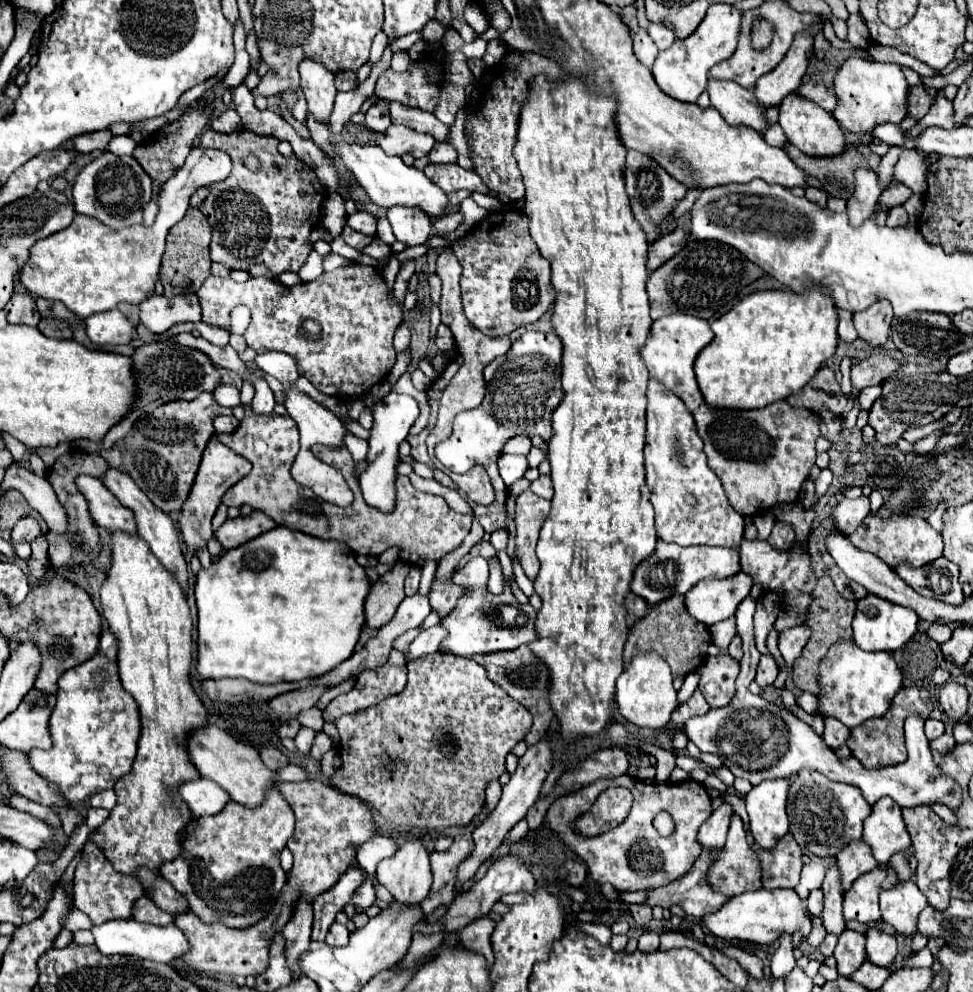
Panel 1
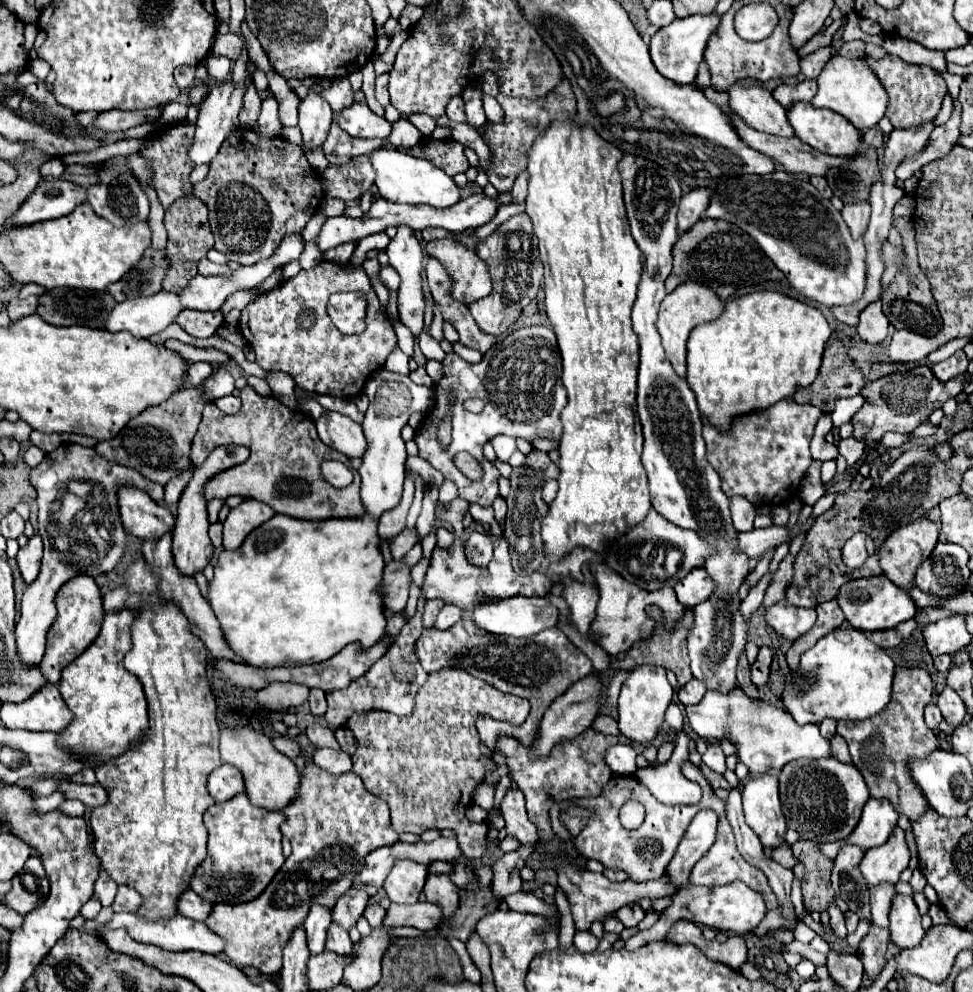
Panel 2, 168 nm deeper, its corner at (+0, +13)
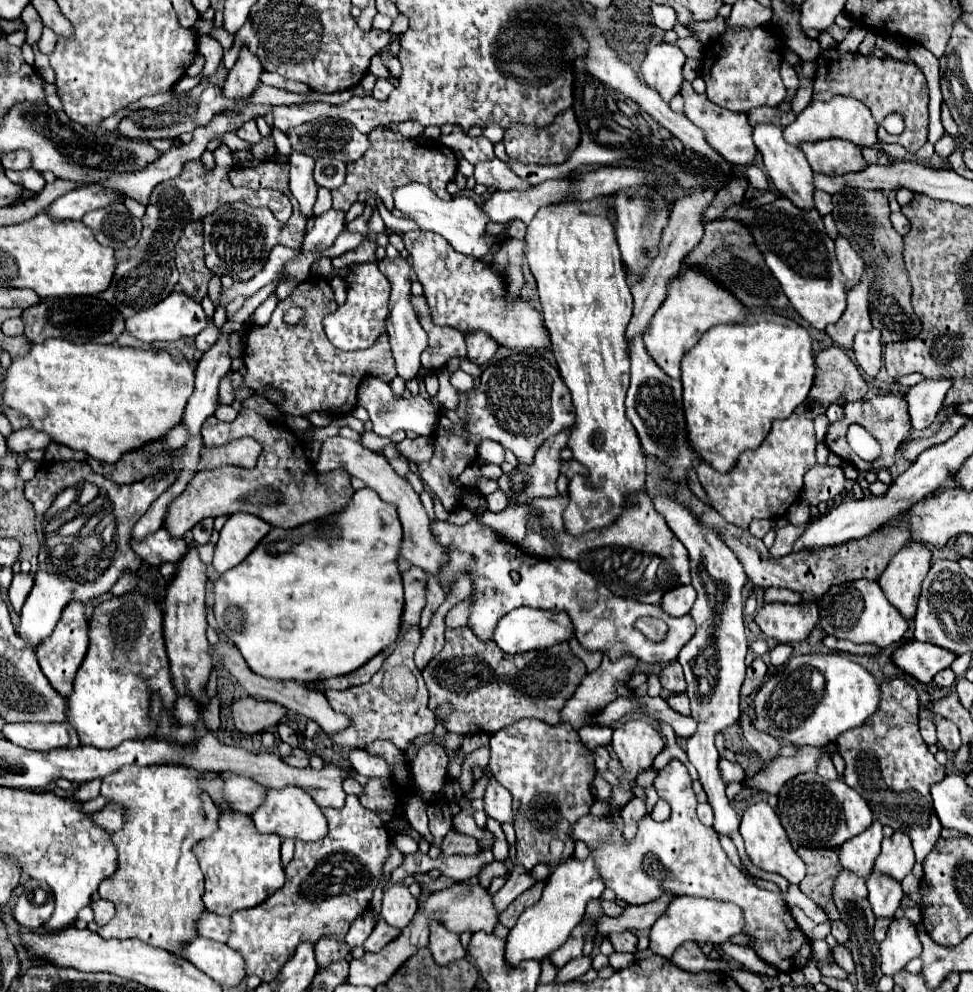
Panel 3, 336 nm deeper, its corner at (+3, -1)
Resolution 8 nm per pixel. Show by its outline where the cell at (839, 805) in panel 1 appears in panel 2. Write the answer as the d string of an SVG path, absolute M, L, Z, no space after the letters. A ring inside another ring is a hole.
M795 759L787 763L779 775L781 803L787 827L795 829L801 839L815 843L843 841L859 823L861 809L869 799L867 783L853 763L829 759Z

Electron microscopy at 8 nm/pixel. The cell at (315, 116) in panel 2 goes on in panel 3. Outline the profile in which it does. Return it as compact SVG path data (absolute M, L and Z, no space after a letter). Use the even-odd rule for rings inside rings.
M292 151L290 155L290 191L296 197L298 205L300 205L300 213L306 219L314 217L314 201L316 201L316 193L318 187L312 179L312 171L314 171L314 159L310 155Z

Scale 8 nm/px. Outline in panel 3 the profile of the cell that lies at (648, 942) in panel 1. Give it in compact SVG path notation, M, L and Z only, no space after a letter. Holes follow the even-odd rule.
M674 897L668 903L666 913L650 927L650 949L656 955L670 957L676 951L676 947L680 947L686 941L720 945L726 943L732 935L740 933L742 927L744 927L742 911L734 903L696 899L696 897Z

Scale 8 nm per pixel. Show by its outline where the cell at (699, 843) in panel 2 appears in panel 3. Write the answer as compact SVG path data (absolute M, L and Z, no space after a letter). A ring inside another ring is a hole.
M670 893L662 895L660 899L648 903L648 905L638 905L638 907L624 907L622 915L618 917L604 917L598 923L598 933L602 937L608 937L610 933L616 931L644 931L654 925L654 921L666 911L668 901L672 899Z

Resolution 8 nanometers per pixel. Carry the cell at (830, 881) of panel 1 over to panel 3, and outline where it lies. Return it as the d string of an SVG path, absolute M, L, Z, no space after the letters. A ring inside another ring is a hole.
M836 945L836 947L834 947L834 959L836 959L836 963L838 963L848 975L854 973L854 961L852 961L850 949L846 949L846 947L842 947L842 945Z

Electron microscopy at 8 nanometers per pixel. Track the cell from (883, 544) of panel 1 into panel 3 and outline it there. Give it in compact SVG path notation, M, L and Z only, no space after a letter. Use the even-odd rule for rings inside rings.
M924 543L904 545L880 575L880 587L886 599L900 611L904 619L916 615L920 585L930 569L930 549Z

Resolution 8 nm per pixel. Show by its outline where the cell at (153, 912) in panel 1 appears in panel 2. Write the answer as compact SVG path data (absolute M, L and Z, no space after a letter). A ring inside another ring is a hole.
M119 885L117 897L113 901L113 911L137 911L141 905L141 895L139 891L127 887L127 885Z

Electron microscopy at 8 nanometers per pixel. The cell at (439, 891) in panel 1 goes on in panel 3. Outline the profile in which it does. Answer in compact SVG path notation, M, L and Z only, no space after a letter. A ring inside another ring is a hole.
M430 923L430 945L428 949L432 951L432 957L440 965L448 965L456 959L466 957L464 947L460 945L460 937L440 923Z

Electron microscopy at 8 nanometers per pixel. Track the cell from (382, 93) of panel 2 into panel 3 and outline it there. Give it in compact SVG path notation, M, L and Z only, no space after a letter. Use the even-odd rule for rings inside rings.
M378 79L376 85L374 85L374 89L372 89L372 97L374 99L386 99L392 89L394 89L394 85L388 79Z

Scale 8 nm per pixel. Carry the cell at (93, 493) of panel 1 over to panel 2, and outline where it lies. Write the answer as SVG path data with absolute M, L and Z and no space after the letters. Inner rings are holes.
M119 487L117 505L125 531L139 539L161 537L175 525L171 511L151 501L151 497L147 497L147 493L143 493L141 489Z

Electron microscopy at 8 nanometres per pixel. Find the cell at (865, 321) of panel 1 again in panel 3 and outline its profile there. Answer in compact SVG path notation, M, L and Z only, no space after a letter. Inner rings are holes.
M872 329L866 333L858 333L854 339L854 355L858 365L864 369L866 375L876 377L882 367L882 343L880 343L880 331Z

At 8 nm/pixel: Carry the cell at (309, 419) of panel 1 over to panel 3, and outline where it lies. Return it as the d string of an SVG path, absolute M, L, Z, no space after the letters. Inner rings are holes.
M336 435L336 437L328 437L322 443L320 459L316 461L314 469L320 471L320 473L328 473L328 471L334 471L334 469L344 469L352 477L362 479L366 483L366 487L374 489L380 495L382 501L394 503L396 509L398 509L402 527L404 527L404 541L402 541L402 551L400 551L402 557L406 557L412 565L422 567L428 575L432 575L440 581L440 567L444 567L444 563L448 561L448 553L444 551L444 547L440 547L440 543L436 543L436 537L432 535L432 529L430 529L430 519L424 511L424 505L422 505L418 493L410 487L410 483L404 477L400 477L390 467L390 463L386 461L384 455L366 449L356 441L350 441L350 439L344 439L340 435Z

